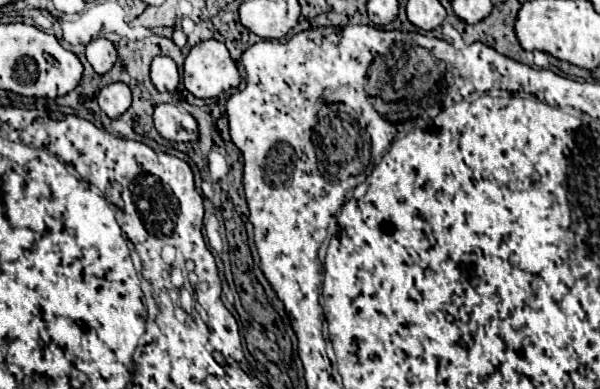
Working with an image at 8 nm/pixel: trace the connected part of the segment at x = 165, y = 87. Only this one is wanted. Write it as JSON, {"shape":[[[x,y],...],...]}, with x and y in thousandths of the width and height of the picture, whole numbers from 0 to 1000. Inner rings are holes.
{"shape":[[[260,144],[253,154],[250,201],[257,206],[257,221],[263,226],[263,237],[293,237],[297,211],[300,211],[297,175],[290,154],[280,144]]]}

